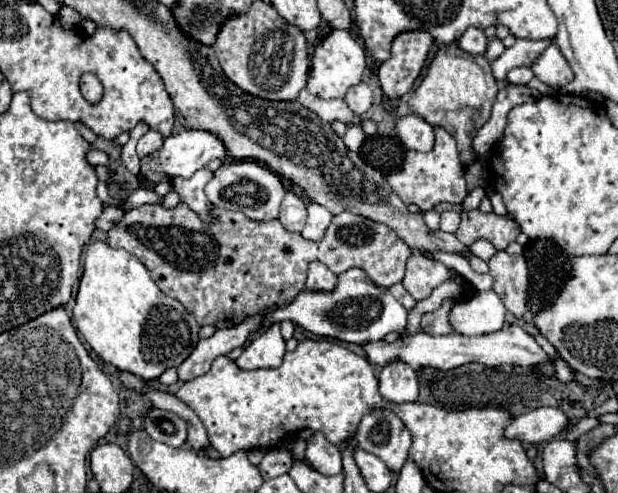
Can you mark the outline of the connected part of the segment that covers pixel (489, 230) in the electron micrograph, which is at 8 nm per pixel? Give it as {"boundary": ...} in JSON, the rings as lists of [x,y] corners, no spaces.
{"boundary":[[[479,208],[461,212],[461,226],[455,232],[455,236],[463,244],[471,244],[483,238],[483,240],[489,240],[497,250],[505,250],[511,242],[517,240],[519,234],[521,234],[521,228],[513,218],[497,216],[495,212],[485,214]]]}

